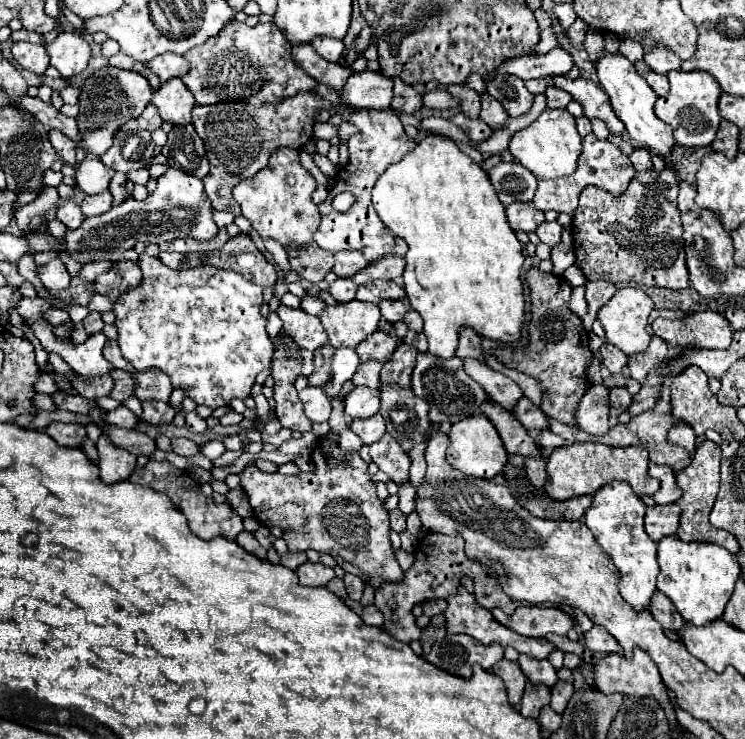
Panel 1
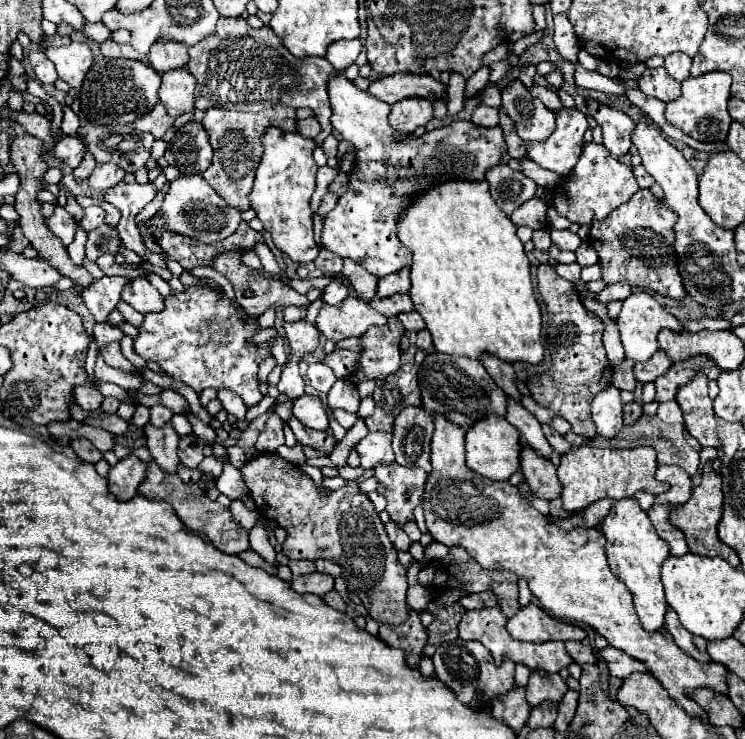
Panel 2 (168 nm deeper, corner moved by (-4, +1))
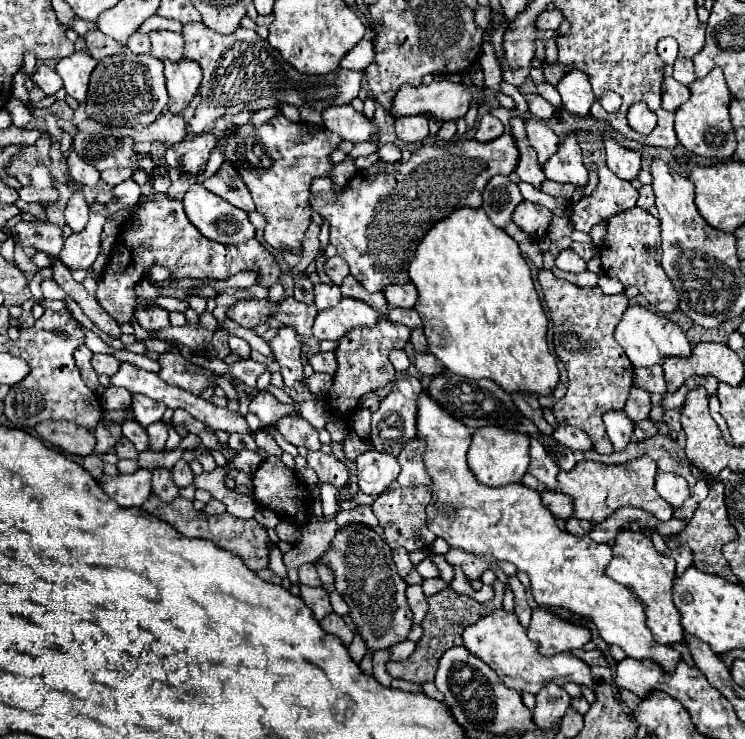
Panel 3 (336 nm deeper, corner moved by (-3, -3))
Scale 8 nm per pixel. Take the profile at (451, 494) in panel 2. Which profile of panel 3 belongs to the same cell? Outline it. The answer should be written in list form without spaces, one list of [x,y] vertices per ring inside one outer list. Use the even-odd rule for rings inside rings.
[[[425,390],[419,396],[417,402],[417,438],[425,442],[425,454],[423,464],[427,468],[427,474],[431,476],[431,492],[433,500],[427,506],[427,526],[433,530],[439,538],[443,538],[451,548],[463,548],[465,552],[477,554],[477,556],[491,556],[495,560],[507,560],[513,562],[519,570],[529,574],[533,598],[539,606],[547,608],[567,608],[579,616],[591,618],[597,626],[601,638],[607,644],[615,644],[625,650],[627,656],[643,660],[651,658],[657,662],[665,672],[673,672],[677,662],[681,660],[679,652],[671,646],[657,644],[653,640],[653,634],[645,626],[645,612],[643,604],[621,584],[605,576],[605,568],[611,562],[611,546],[609,544],[593,544],[589,536],[577,538],[565,530],[559,528],[557,520],[551,516],[549,510],[545,510],[539,492],[529,490],[523,484],[509,484],[501,488],[489,488],[473,476],[473,472],[467,466],[467,448],[471,444],[471,430],[461,424],[457,418],[449,416],[437,400],[433,400]]]

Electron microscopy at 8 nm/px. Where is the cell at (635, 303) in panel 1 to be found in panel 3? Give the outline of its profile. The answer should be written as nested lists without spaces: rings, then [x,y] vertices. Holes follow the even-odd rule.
[[[629,306],[625,310],[625,314],[621,316],[613,336],[621,344],[621,348],[625,350],[627,358],[631,360],[631,364],[635,368],[647,368],[653,364],[663,364],[663,360],[669,356],[681,356],[681,358],[691,356],[691,344],[687,342],[683,330],[675,322],[671,322],[665,316],[659,316],[659,314],[655,314],[643,306]]]

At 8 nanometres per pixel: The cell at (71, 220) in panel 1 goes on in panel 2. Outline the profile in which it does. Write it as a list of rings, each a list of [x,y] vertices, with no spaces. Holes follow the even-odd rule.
[[[56,206],[56,212],[52,214],[52,218],[46,220],[48,228],[62,240],[64,246],[68,246],[74,240],[74,232],[76,232],[76,222],[74,218],[66,212],[66,208]]]

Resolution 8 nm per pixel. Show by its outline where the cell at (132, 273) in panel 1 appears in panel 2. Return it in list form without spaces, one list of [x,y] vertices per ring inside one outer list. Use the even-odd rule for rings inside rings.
[[[136,278],[128,282],[122,290],[122,300],[142,314],[160,312],[164,308],[164,298],[146,278]]]

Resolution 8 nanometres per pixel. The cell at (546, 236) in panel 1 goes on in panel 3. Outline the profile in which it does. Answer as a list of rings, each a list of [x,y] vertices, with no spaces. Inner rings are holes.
[[[571,248],[569,250],[563,250],[557,258],[555,258],[555,266],[559,270],[565,270],[565,272],[573,272],[573,274],[579,274],[579,272],[585,272],[585,260],[581,260],[581,256],[577,256]]]

